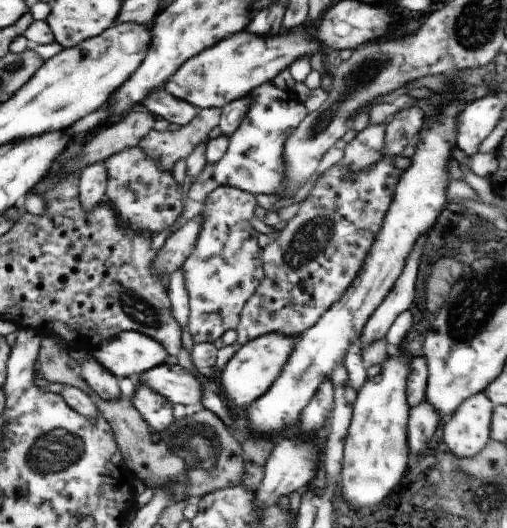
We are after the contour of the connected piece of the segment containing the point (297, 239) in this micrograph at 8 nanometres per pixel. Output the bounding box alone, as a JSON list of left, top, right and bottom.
[236,105,424,345]

